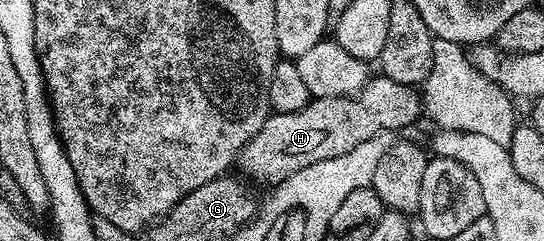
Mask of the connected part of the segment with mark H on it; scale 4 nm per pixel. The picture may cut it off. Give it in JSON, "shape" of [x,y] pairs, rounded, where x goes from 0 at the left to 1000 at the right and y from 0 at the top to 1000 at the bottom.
{"shape":[[[702,315],[684,320],[660,369],[656,398],[574,407],[553,465],[500,469],[487,515],[480,515],[465,581],[450,598],[436,689],[449,705],[449,726],[463,722],[478,739],[491,780],[504,780],[513,755],[544,734],[553,697],[583,680],[583,664],[649,631],[649,614],[656,614],[656,598],[671,598],[678,564],[728,548],[759,519],[778,469],[778,411],[765,361],[730,349],[730,332]]]}

